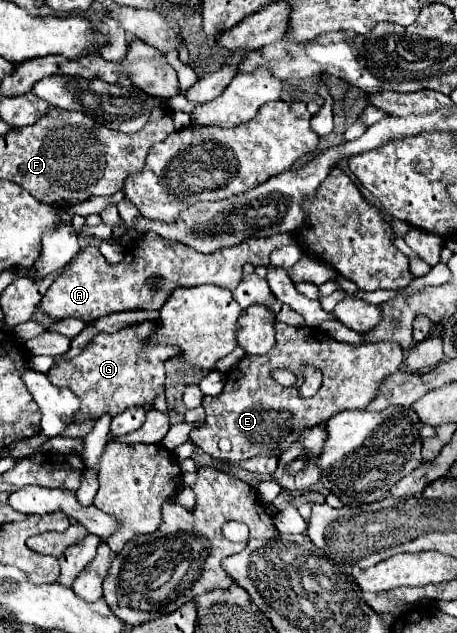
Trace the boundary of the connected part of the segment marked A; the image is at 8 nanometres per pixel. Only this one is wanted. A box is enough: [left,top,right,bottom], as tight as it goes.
[40,233,296,323]

